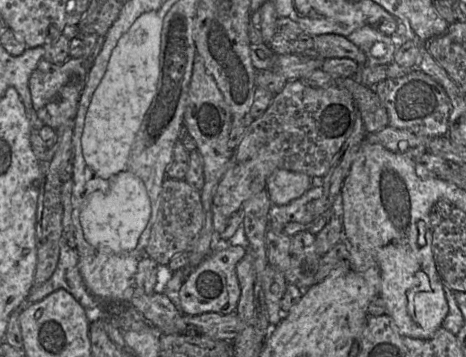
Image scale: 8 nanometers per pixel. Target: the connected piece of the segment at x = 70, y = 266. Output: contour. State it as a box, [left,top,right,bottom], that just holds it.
[27,236,106,317]

